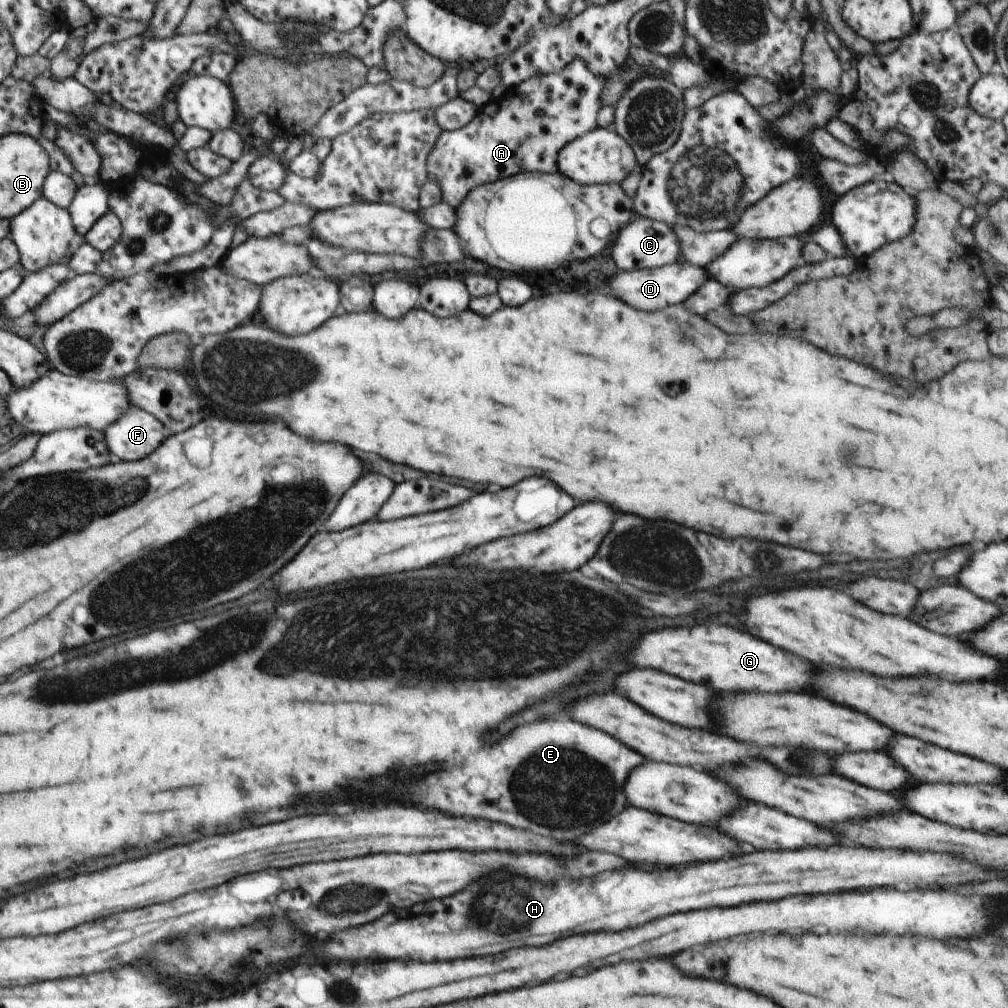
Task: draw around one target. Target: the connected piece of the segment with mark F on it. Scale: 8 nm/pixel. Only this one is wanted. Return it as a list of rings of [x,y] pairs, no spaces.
[[[130,408],[103,431],[106,448],[122,461],[140,460],[157,451],[168,437],[165,426],[152,413]]]

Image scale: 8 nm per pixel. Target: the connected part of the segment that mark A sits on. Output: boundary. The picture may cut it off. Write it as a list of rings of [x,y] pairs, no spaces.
[[[574,59],[557,73],[530,77],[515,87],[508,88],[503,101],[489,101],[478,108],[475,118],[466,127],[443,131],[427,158],[427,181],[438,184],[441,201],[456,210],[475,187],[510,177],[519,172],[553,173],[557,171],[558,153],[569,142],[597,127],[601,92],[606,78],[590,72],[582,59]]]

